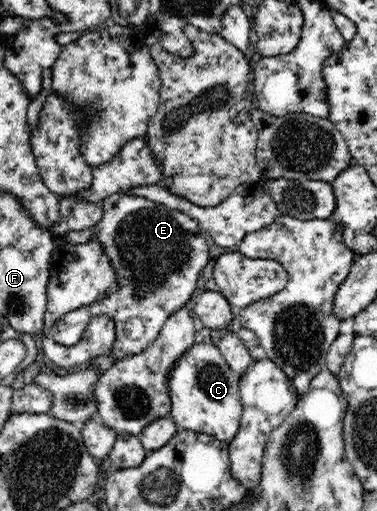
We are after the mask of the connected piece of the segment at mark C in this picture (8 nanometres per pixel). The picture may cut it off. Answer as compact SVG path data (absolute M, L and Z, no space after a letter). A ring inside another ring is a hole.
M196 343L173 363L167 379L171 401L171 419L178 430L213 435L230 443L240 429L243 405L239 394L239 378L226 363L216 345Z

